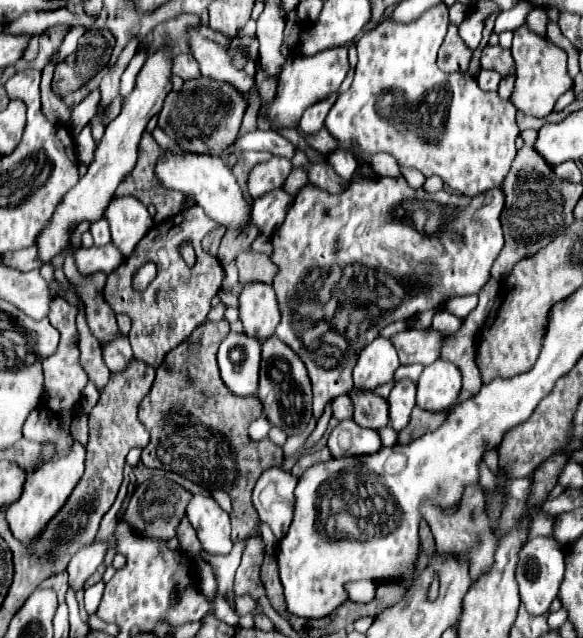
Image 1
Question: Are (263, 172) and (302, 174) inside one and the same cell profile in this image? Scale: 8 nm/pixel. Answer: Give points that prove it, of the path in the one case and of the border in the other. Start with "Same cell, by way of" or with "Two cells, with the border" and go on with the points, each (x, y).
Two cells, with the border (283, 188), (286, 179), (292, 172), (293, 167)

